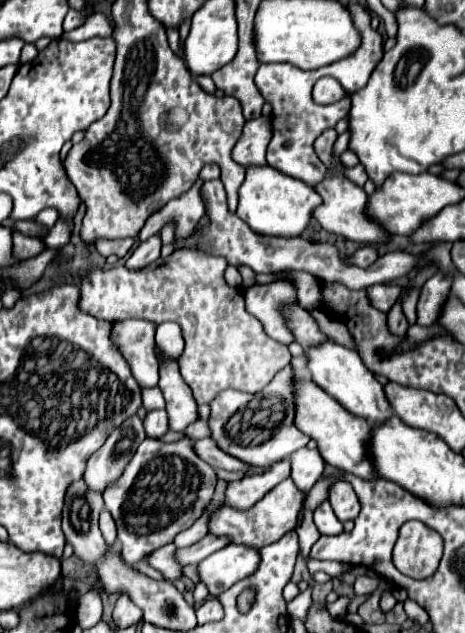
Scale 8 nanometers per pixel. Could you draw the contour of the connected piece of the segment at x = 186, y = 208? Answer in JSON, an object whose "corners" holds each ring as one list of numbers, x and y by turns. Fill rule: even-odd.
{"corners":[[198,179,194,183,194,187,190,191,186,191,182,197,168,201,160,211,156,211,146,225,142,227,142,231,138,233,140,241,150,239,154,233,158,233,166,223,170,223,170,219,174,219,176,225,176,237,182,235,190,235,192,229,198,225,198,221,204,215,204,203,200,199,200,185,202,181],[190,231,190,233,188,233]]}

